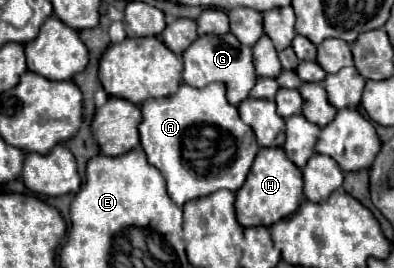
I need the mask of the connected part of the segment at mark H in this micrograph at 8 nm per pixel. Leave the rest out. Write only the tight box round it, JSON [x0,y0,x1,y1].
[235,147,303,227]

